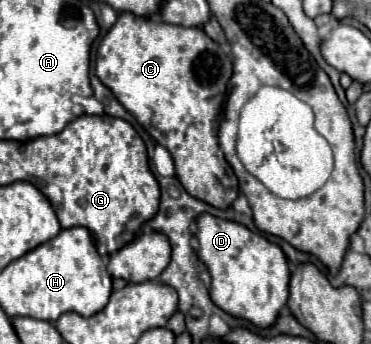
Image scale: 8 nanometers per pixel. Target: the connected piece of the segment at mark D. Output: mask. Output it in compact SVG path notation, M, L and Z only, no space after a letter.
M202 214L196 220L196 254L200 262L208 268L212 278L210 298L224 312L244 318L258 328L266 328L274 324L280 308L288 300L288 260L280 246L266 240L260 234L250 232L244 224L222 220L210 214Z

